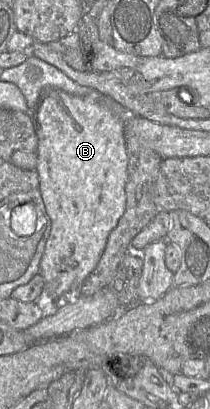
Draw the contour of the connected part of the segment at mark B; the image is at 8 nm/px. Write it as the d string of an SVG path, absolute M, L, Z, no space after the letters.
M46 87L33 106L30 109L31 119L34 125L34 130L38 138L38 146L36 150L37 166L36 171L39 175L39 189L42 195L42 199L45 205L46 213L50 218L51 230L50 235L46 241L45 250L41 258L40 274L43 276L45 283L50 282L47 289L47 299L39 298L39 304L46 310L52 310L62 302L54 302L51 296L61 295L64 293L66 299L72 299L73 296L78 295L78 288L84 282L84 280L91 274L96 268L102 253L105 249L108 236L110 232L116 227L119 219L125 211L126 205L126 193L125 185L127 181L127 168L128 168L128 156L126 151L125 137L124 137L124 120L113 114L109 108L100 102L101 97L82 97L68 94L67 92L55 88Z

